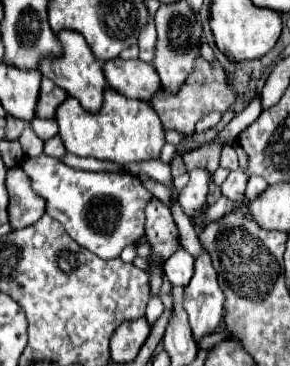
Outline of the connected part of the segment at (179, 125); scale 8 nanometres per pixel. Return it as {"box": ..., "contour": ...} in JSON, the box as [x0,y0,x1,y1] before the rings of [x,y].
{"box":[151,57,239,135],"contour":[[[203,57],[195,59],[195,69],[191,71],[191,77],[187,77],[187,83],[179,87],[177,93],[167,93],[165,89],[159,89],[155,97],[151,97],[151,107],[159,115],[163,129],[165,131],[179,131],[183,135],[193,135],[195,133],[195,123],[211,111],[225,113],[229,107],[235,105],[239,93],[233,89],[229,83],[229,77],[225,75],[223,67],[217,61],[207,61]]]}

